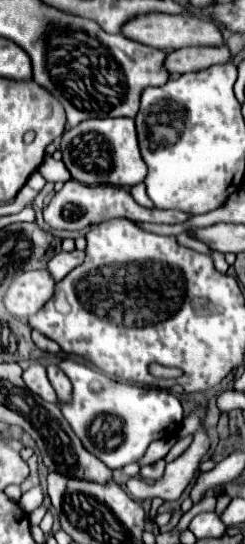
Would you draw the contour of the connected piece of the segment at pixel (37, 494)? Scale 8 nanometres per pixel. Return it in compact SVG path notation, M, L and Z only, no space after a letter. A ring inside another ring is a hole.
M40 485L30 489L29 491L22 494L19 505L27 513L31 513L33 510L38 508L44 500L44 493Z

